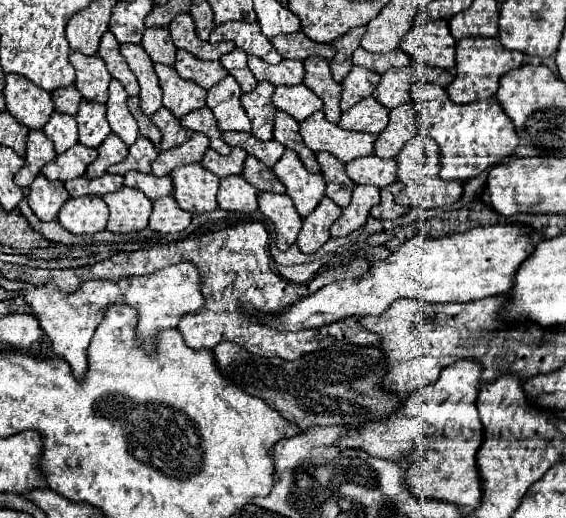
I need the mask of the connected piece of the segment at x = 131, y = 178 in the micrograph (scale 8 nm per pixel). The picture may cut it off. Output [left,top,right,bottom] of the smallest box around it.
[125,171,173,201]

